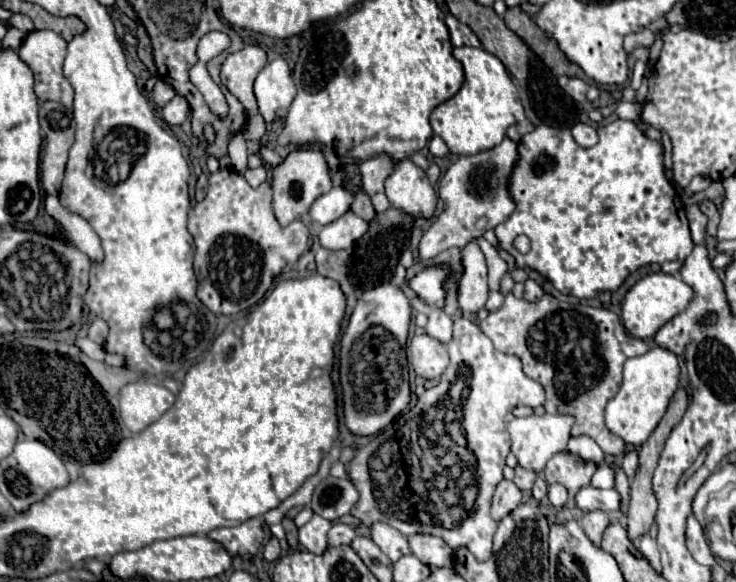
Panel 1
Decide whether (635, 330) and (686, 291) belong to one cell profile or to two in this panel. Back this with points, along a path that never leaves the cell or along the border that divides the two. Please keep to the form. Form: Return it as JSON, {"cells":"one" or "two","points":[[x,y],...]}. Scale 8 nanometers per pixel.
{"cells":"one","points":[[646,318],[674,302]]}

